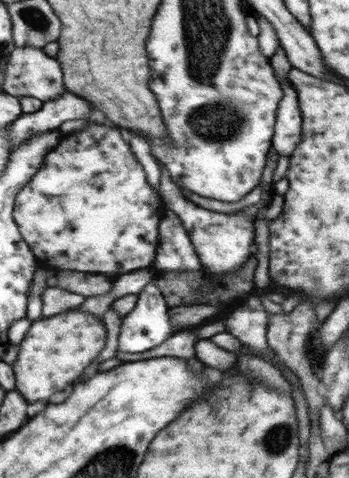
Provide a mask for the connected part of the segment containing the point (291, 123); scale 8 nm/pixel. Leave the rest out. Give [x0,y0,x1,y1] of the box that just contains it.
[273,78,303,155]

